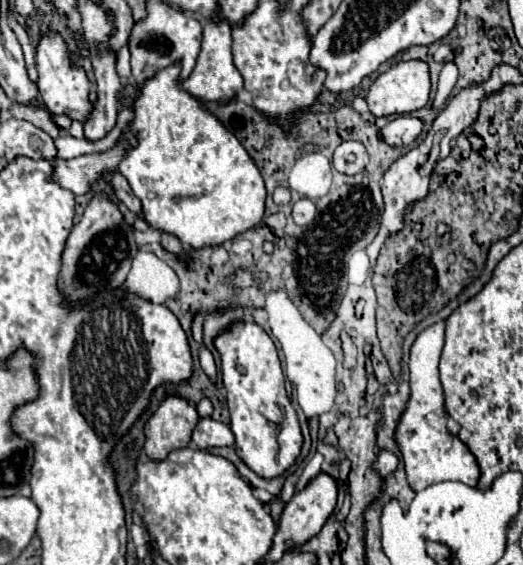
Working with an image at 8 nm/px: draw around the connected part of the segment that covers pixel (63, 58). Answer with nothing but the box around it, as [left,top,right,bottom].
[37,34,93,122]

